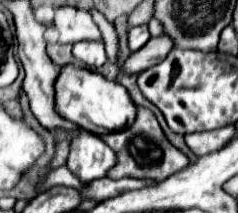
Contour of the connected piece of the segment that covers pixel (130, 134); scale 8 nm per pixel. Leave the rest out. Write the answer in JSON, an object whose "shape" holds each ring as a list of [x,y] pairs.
{"shape":[[[137,107],[137,117],[131,123],[131,127],[125,127],[123,131],[107,133],[107,135],[97,135],[97,137],[103,139],[117,155],[117,163],[107,171],[107,177],[111,177],[111,179],[121,179],[121,177],[159,179],[159,171],[183,169],[183,163],[189,161],[177,147],[173,147],[167,141],[153,111],[147,107]]]}

